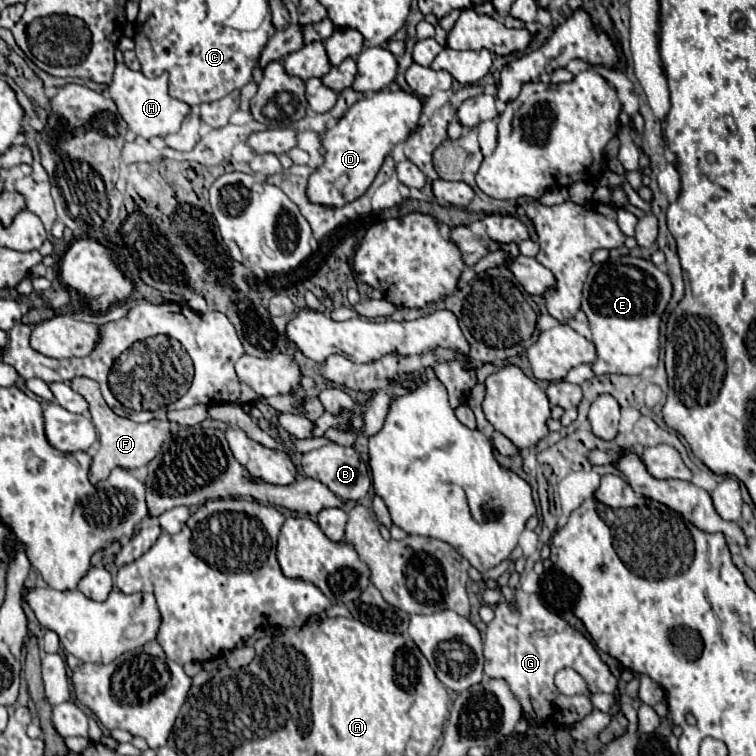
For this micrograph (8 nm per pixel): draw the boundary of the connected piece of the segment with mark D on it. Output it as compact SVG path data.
M378 91L356 101L338 123L322 135L326 161L308 179L308 197L312 203L340 207L346 205L370 187L384 157L394 145L406 141L410 131L422 117L422 101L408 91Z

